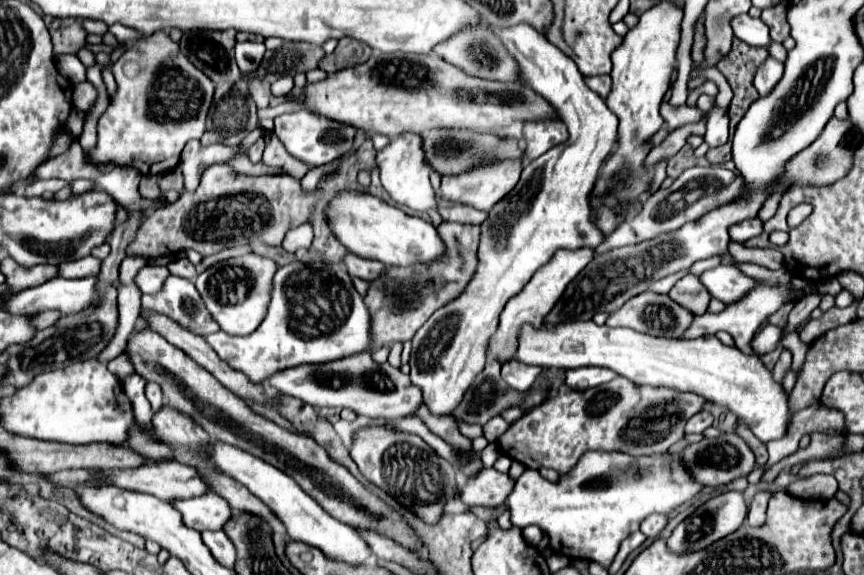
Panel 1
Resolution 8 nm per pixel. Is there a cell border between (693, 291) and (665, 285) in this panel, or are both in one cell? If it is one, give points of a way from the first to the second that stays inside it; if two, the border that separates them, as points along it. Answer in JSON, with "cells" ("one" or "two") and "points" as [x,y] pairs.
{"cells":"two","points":[[667,294],[681,278],[690,273]]}

